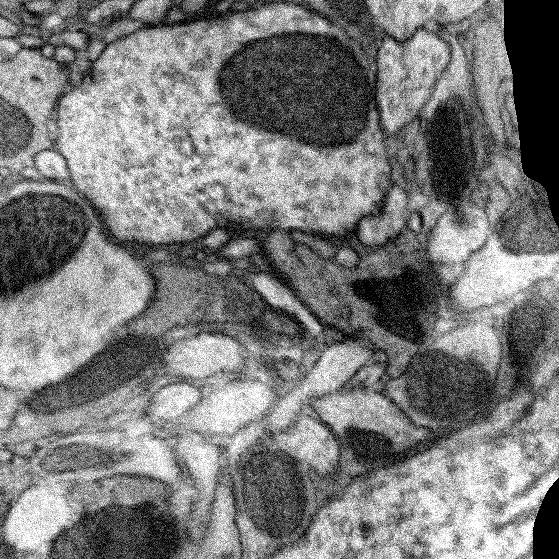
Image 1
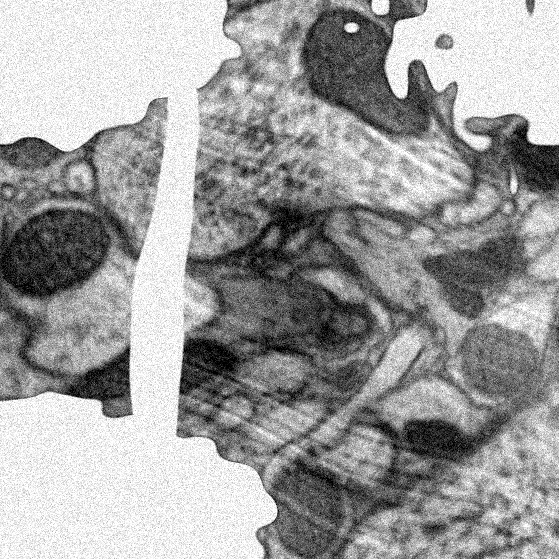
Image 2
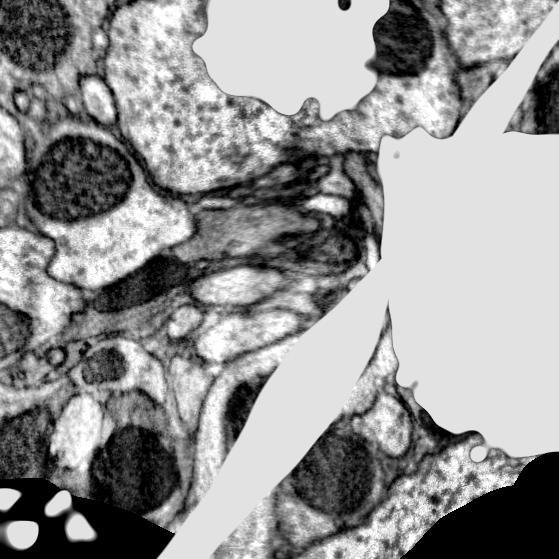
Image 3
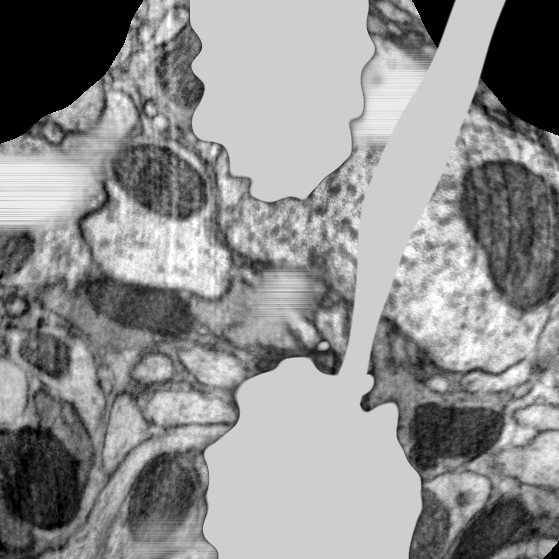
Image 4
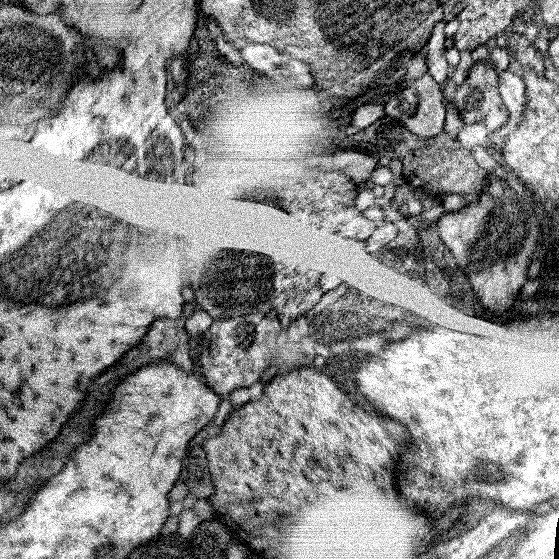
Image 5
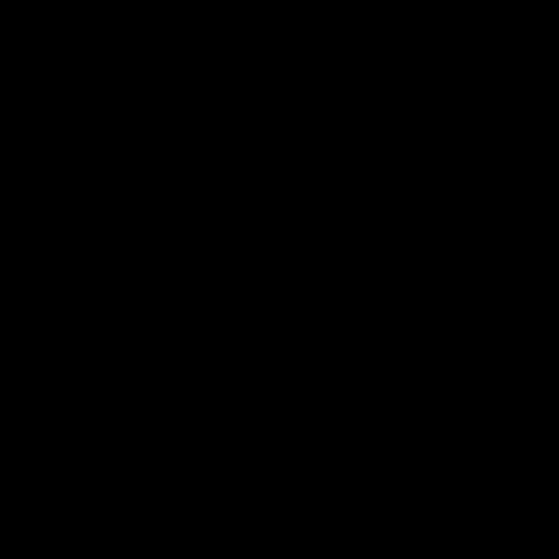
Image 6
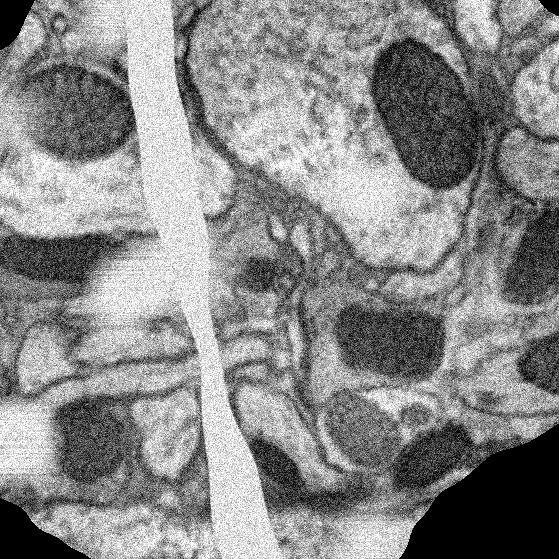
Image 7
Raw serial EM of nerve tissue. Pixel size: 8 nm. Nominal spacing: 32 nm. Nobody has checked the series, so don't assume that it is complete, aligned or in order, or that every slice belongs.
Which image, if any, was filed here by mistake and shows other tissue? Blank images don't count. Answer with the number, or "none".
5

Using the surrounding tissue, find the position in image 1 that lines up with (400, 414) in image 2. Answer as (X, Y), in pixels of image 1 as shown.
(341, 419)

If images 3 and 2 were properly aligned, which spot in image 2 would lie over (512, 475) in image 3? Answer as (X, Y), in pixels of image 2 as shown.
(545, 493)

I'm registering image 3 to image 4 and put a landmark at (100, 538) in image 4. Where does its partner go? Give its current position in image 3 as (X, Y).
(270, 517)

